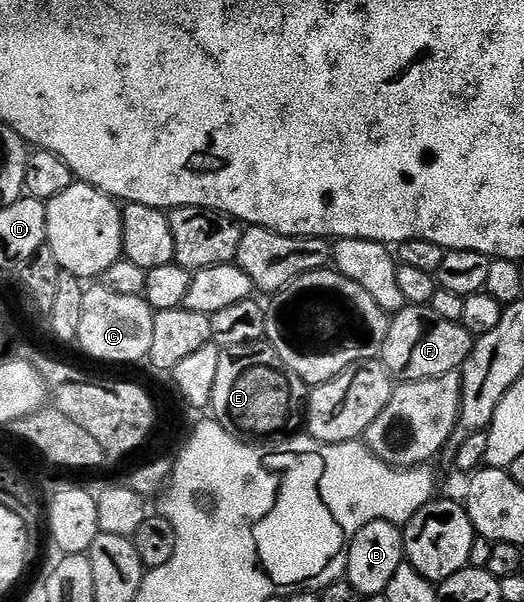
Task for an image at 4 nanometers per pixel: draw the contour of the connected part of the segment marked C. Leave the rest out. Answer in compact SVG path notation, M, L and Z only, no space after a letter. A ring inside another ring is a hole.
M100 283L86 288L83 295L83 311L79 322L79 335L76 344L89 357L97 361L142 361L151 351L151 323L154 309L145 302L144 297L118 295L107 291Z

